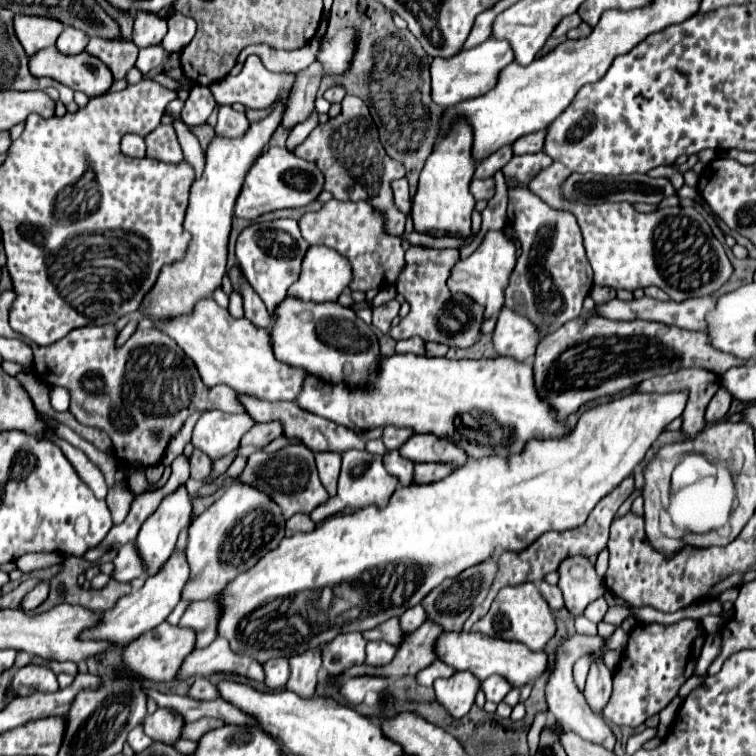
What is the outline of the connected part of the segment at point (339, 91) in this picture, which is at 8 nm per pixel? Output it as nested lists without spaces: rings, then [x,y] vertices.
[[[334,84],[334,86],[330,86],[330,88],[324,92],[324,98],[326,98],[328,102],[340,102],[344,96],[346,96],[346,88],[344,88],[342,84]]]

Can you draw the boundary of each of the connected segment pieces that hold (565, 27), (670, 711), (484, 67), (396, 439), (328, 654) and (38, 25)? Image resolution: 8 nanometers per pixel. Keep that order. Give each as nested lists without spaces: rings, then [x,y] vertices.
[[[570,14],[570,16],[566,16],[566,18],[562,18],[562,20],[560,20],[560,24],[554,28],[552,36],[554,36],[554,38],[566,36],[566,32],[568,32],[568,30],[572,30],[572,28],[576,28],[580,22],[582,22],[582,20],[580,20],[580,16],[578,16],[578,14]]]
[[[676,696],[676,698],[660,712],[660,732],[658,732],[658,736],[666,736],[666,732],[668,732],[666,726],[670,726],[670,722],[674,722],[674,718],[676,718],[680,706],[682,706],[682,700],[684,700],[684,698]]]
[[[488,38],[486,42],[478,44],[476,48],[462,50],[460,54],[452,58],[434,58],[430,64],[430,74],[432,74],[432,100],[438,106],[454,106],[458,102],[476,98],[486,94],[488,90],[494,88],[498,72],[512,62],[512,48],[508,42],[500,42],[494,38]]]
[[[386,426],[386,430],[384,430],[384,444],[386,444],[388,450],[392,450],[392,448],[400,448],[408,438],[412,438],[412,434],[416,434],[412,428]]]
[[[360,632],[336,636],[322,648],[322,666],[328,674],[338,674],[352,666],[362,664],[366,658],[366,640]]]
[[[14,16],[14,32],[28,56],[36,54],[42,48],[54,46],[62,30],[64,26],[60,26],[60,22],[52,22],[50,18]]]

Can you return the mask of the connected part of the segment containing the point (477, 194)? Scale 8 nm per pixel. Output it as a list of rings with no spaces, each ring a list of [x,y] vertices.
[[[474,178],[470,184],[470,192],[474,196],[474,200],[490,200],[494,196],[494,180],[478,180]]]

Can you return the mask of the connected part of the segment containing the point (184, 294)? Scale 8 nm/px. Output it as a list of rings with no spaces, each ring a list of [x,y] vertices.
[[[284,104],[276,106],[276,110],[260,120],[252,122],[248,132],[242,138],[230,140],[224,136],[214,136],[210,146],[206,148],[206,168],[200,180],[196,180],[190,188],[190,206],[186,210],[184,228],[192,234],[188,250],[182,260],[164,266],[156,286],[146,294],[138,312],[142,318],[150,322],[168,322],[172,318],[190,314],[196,302],[210,298],[216,288],[222,286],[222,278],[226,276],[226,256],[228,256],[228,236],[232,230],[234,202],[242,190],[244,178],[260,150],[270,140],[272,132],[282,120]]]

